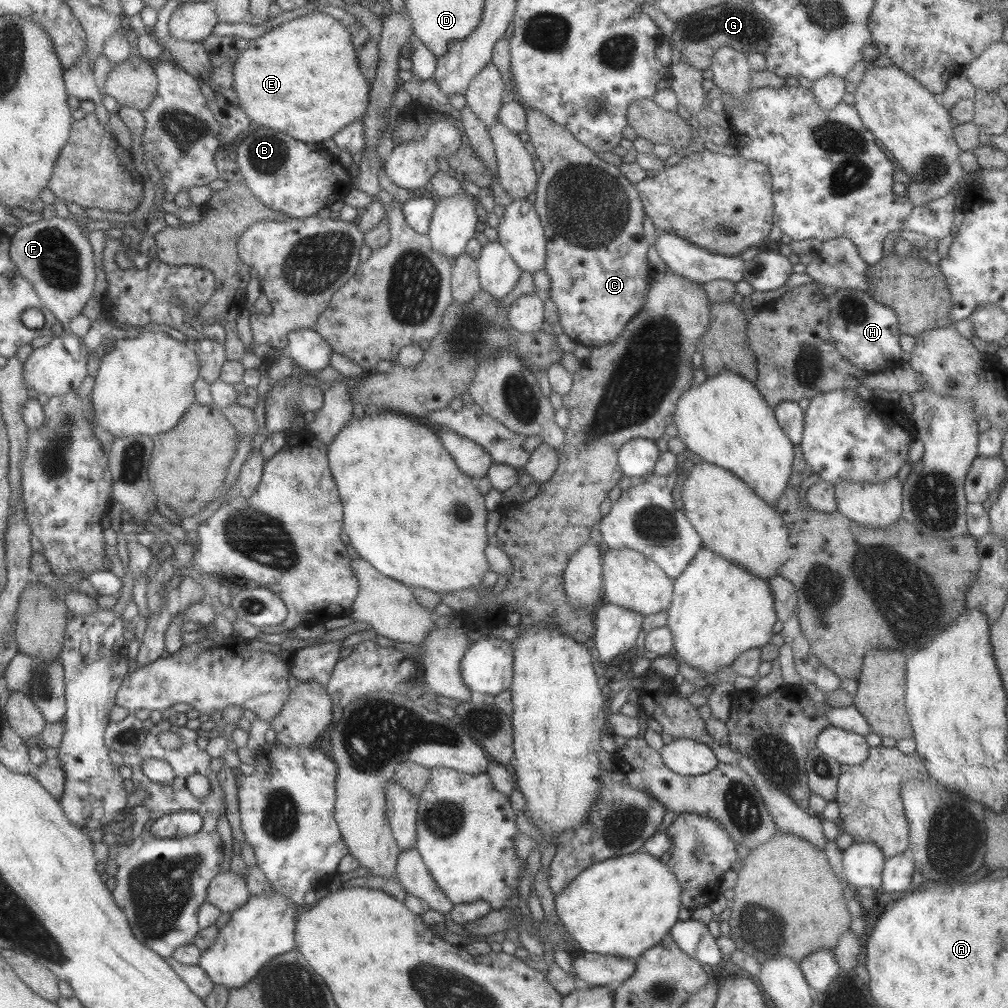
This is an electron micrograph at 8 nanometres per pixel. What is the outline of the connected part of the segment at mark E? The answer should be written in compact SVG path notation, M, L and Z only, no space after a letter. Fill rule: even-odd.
M315 9L311 12L305 12L303 16L281 23L262 36L249 39L247 48L238 54L232 66L232 77L234 80L232 87L234 88L235 96L237 96L239 108L245 111L254 127L267 127L271 130L278 130L297 140L301 140L301 142L321 143L325 138L332 138L344 126L362 118L370 98L368 94L370 86L360 70L357 53L349 31L335 17L325 14L323 11L320 12Z

